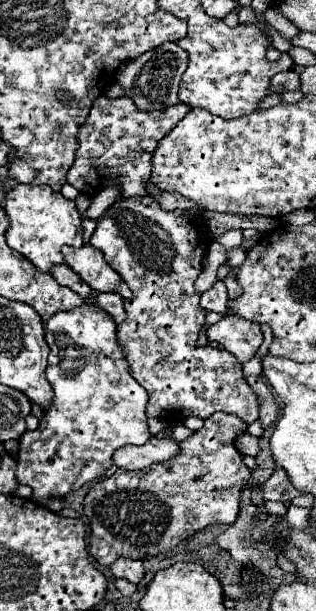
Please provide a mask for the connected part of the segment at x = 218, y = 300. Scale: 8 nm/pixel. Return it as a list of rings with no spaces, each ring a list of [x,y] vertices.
[[[217,281],[213,289],[209,289],[201,295],[201,307],[205,311],[215,311],[215,313],[227,311],[227,289],[225,289],[223,281]]]

